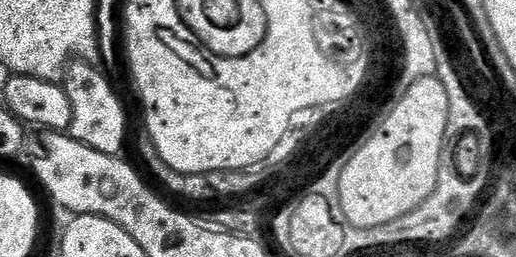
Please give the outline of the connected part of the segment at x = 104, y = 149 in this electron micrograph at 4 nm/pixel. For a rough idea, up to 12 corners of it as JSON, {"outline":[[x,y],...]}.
{"outline":[[91,61],[66,68],[69,134],[122,156],[127,115]]}

